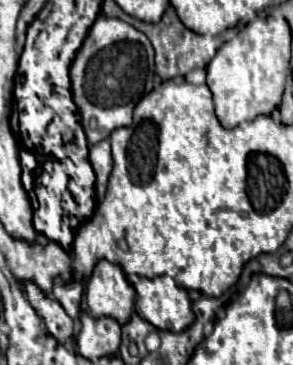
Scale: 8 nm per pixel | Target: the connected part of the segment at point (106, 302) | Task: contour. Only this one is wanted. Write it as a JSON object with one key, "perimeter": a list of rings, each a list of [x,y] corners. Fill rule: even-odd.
{"perimeter":[[[98,260],[88,282],[88,308],[90,308],[90,314],[96,318],[112,316],[120,324],[130,320],[130,314],[134,310],[134,288],[118,264],[112,264],[108,260]]]}

